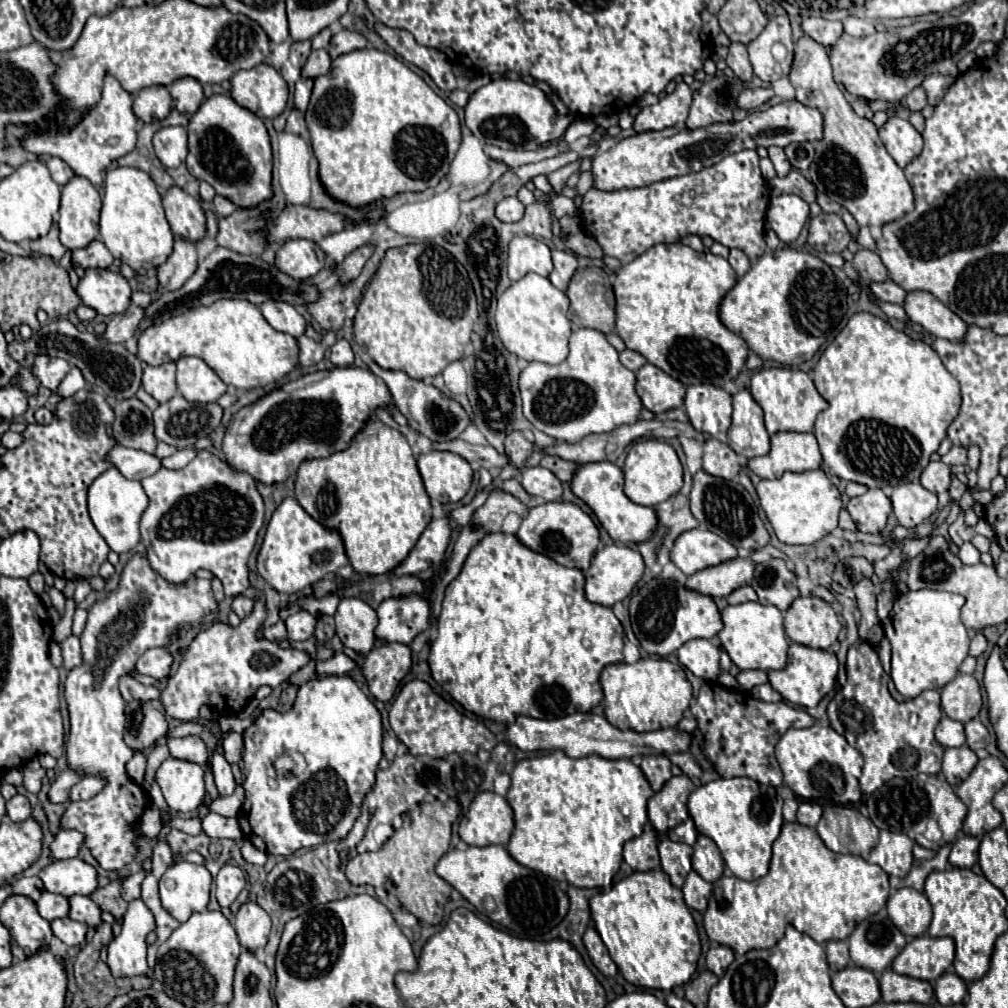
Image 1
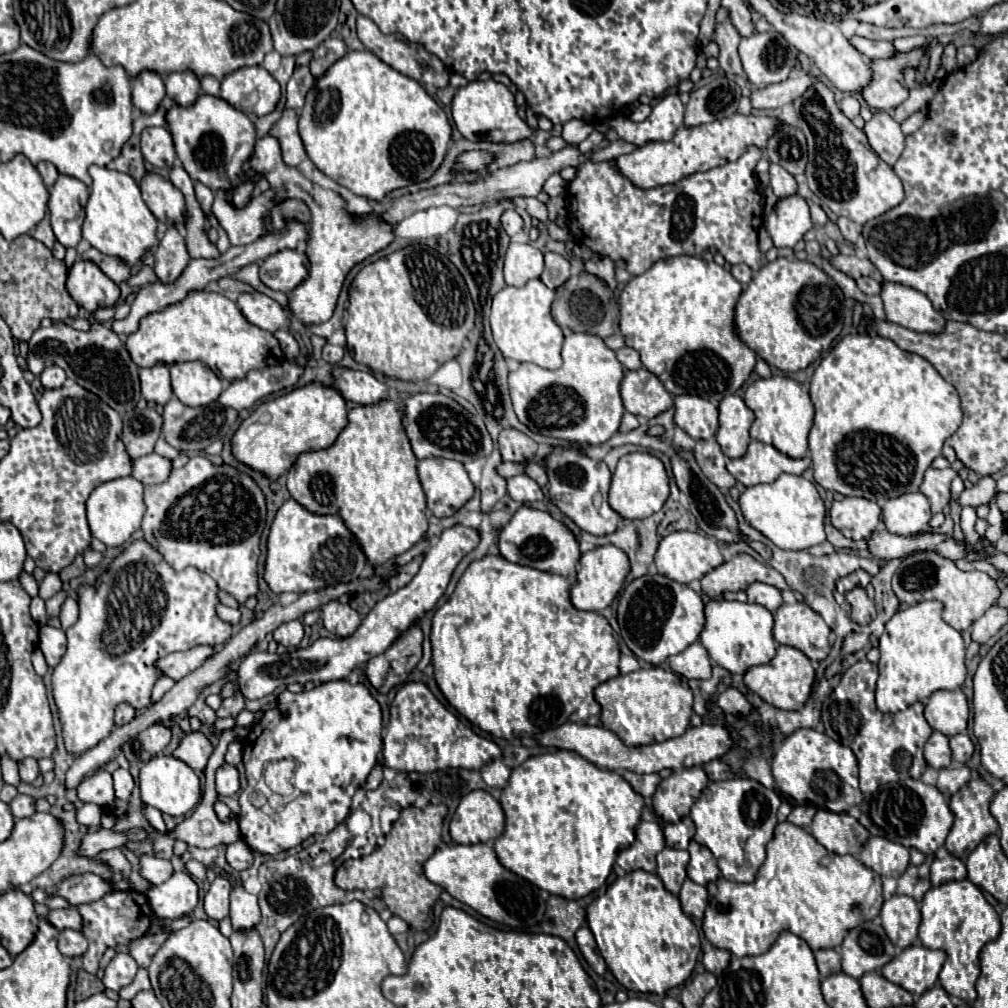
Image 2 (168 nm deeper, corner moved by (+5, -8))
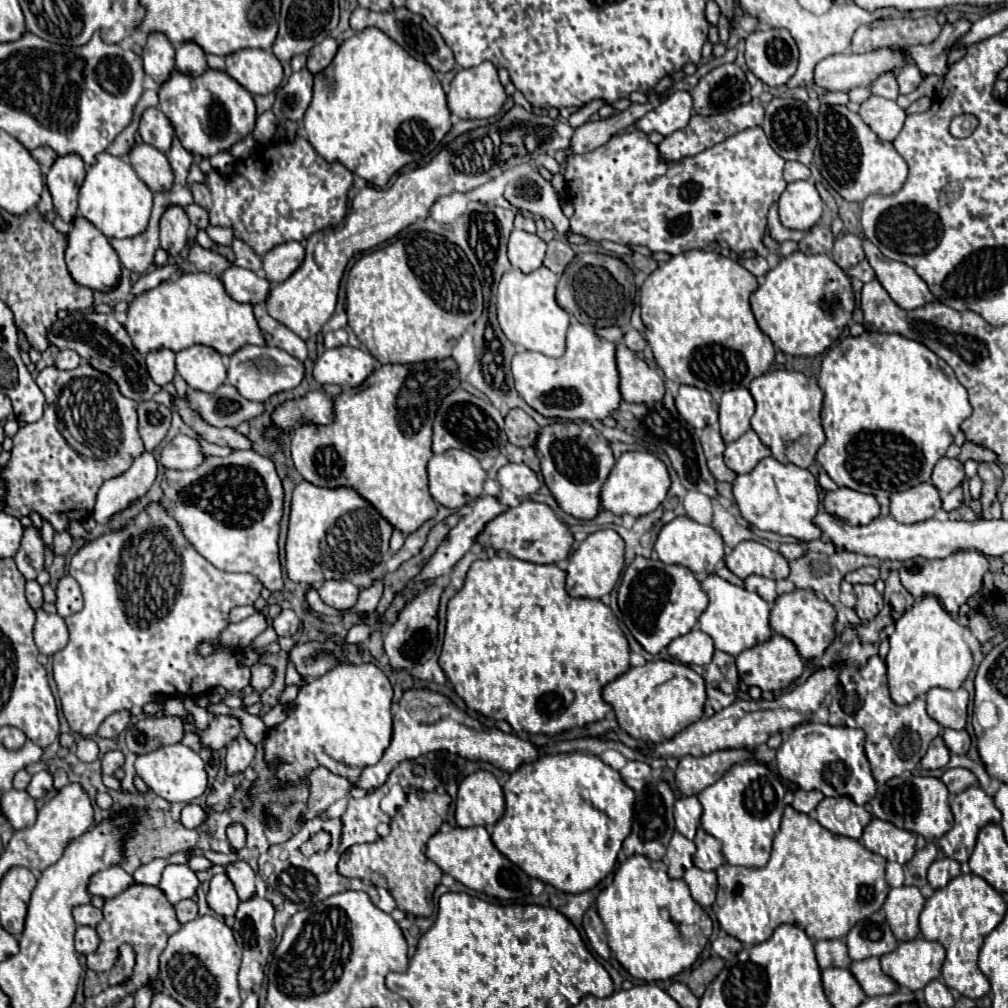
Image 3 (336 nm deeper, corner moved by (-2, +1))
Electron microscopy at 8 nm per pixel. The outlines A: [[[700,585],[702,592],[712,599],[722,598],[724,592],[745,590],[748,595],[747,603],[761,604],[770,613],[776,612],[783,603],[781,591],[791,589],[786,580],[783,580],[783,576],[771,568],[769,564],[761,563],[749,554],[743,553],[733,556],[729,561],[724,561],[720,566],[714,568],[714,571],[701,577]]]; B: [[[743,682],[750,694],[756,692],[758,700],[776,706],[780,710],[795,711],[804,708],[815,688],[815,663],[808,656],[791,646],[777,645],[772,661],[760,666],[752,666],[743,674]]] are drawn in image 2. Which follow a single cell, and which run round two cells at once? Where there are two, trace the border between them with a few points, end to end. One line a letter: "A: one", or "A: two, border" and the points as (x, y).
A: two, border (745, 590), (754, 581), (770, 583), (781, 590)
B: one

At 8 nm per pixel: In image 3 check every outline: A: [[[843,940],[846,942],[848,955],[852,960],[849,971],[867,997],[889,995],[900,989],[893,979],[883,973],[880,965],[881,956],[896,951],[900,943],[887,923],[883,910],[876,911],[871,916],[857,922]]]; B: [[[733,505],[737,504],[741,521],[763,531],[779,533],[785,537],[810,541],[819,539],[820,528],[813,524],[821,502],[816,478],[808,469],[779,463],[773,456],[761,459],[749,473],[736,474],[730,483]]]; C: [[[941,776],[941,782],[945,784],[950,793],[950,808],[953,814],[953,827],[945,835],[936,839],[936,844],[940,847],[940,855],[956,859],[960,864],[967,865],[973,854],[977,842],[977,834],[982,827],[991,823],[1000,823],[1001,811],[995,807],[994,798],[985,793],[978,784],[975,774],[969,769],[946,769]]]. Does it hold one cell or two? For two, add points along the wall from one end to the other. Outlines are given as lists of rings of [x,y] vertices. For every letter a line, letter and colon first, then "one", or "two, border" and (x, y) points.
A: two, border (879, 958), (873, 955), (852, 961)
B: one
C: two, border (977, 784), (972, 784), (950, 796)

